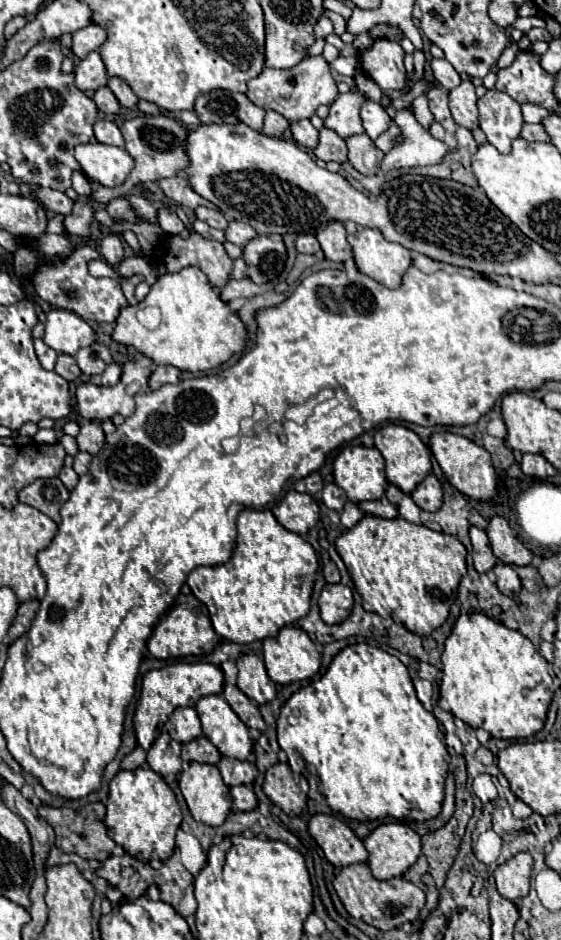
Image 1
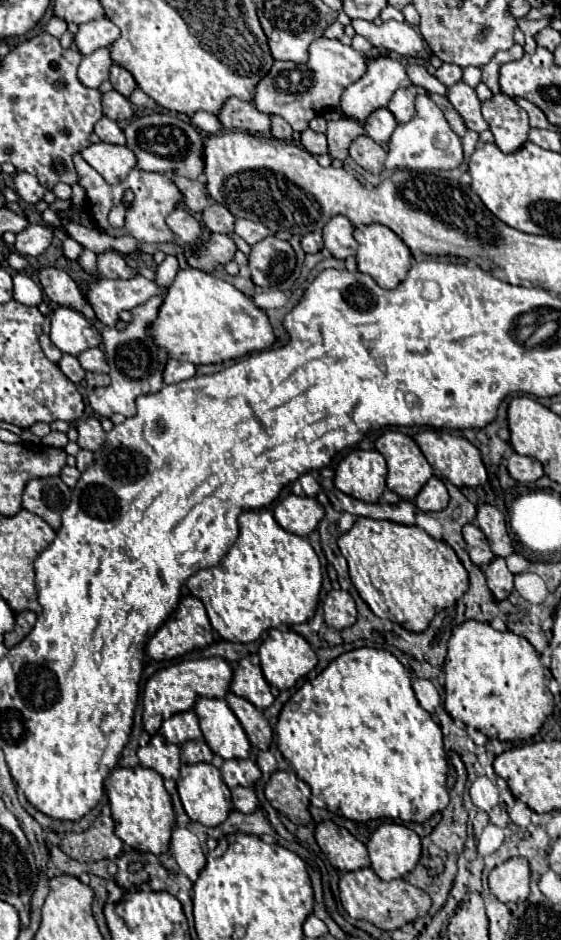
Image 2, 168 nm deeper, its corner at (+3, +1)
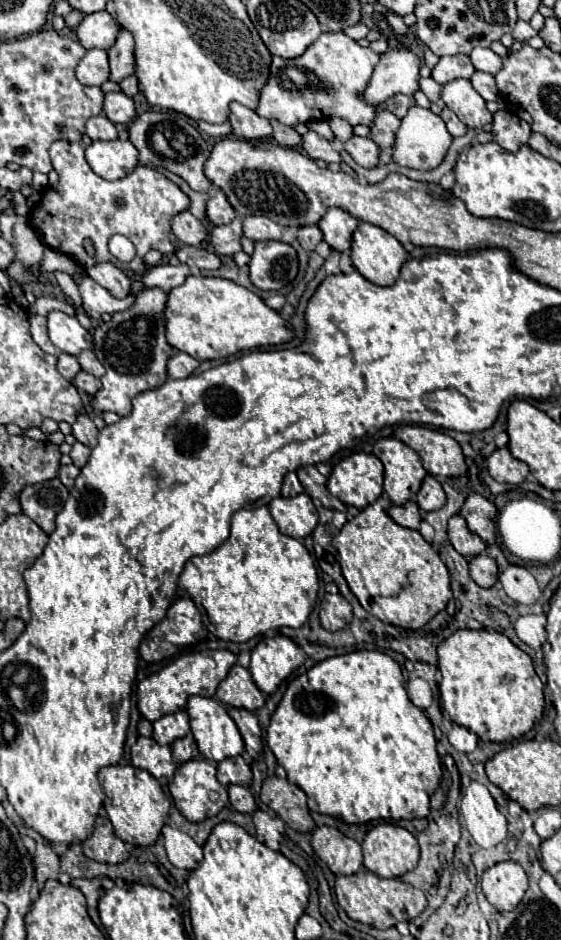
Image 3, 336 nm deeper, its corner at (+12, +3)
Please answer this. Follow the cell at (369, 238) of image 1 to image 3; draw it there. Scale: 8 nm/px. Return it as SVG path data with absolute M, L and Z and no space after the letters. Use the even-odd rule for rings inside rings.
M360 223L352 235L352 265L374 285L394 285L406 255L396 237L372 223Z

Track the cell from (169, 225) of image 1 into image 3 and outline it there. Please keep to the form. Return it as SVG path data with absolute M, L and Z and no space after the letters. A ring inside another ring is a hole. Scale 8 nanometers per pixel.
M182 211L172 219L172 231L178 241L186 245L200 245L202 241L206 241L204 225L190 211Z

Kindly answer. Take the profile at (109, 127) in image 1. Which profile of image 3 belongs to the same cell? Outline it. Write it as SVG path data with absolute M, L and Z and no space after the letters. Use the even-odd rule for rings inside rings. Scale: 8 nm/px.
M96 115L86 121L86 135L90 139L102 139L102 141L118 139L118 131L116 131L114 123L110 123L104 115Z

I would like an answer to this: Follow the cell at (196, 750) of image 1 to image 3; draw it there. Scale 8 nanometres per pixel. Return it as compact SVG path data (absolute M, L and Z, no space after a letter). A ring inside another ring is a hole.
M188 733L186 737L182 737L180 741L174 741L170 747L172 747L172 759L176 763L184 763L184 761L200 757L200 751L196 747L196 741L194 741L192 733Z

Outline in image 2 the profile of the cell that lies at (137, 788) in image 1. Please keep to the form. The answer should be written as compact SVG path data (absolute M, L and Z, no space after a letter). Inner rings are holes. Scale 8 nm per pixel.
M117 767L109 777L107 797L111 803L111 815L115 821L117 837L141 853L165 853L169 849L171 831L175 825L175 811L171 795L163 787L163 777L145 767Z

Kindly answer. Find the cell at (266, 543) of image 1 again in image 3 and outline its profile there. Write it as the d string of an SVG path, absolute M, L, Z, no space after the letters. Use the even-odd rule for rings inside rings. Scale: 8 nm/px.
M258 507L236 511L230 537L216 551L192 557L178 585L188 591L212 635L244 643L268 629L302 627L316 603L318 573L306 547L278 531L268 507Z

